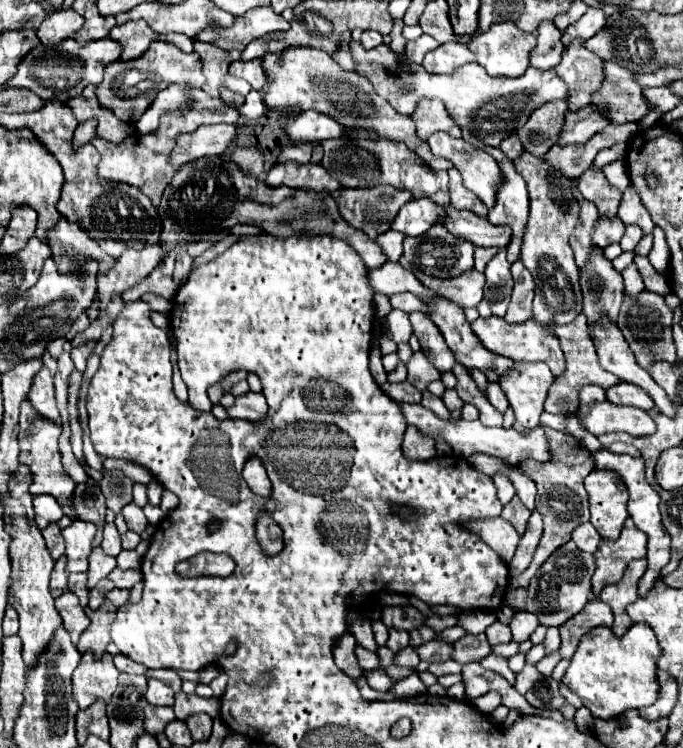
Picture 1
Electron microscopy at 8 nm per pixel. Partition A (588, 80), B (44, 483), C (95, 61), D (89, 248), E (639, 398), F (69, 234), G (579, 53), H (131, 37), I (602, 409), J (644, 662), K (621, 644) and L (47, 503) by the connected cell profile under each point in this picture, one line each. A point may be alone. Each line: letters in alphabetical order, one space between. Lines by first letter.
A G
B
C
D F
E
H
I
J K
L

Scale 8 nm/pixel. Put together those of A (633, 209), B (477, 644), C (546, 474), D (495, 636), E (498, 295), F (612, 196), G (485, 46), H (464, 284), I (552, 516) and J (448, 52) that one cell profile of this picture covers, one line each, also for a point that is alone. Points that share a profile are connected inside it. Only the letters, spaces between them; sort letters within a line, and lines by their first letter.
A
B
C I
D
E
F
G
H
J

